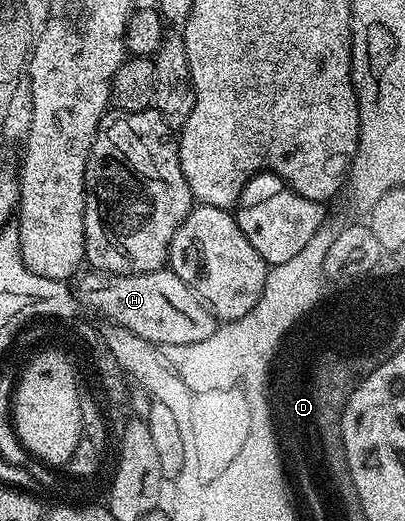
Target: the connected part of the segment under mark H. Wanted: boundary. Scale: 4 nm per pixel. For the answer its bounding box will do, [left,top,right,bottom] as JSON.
[79,270,215,344]

